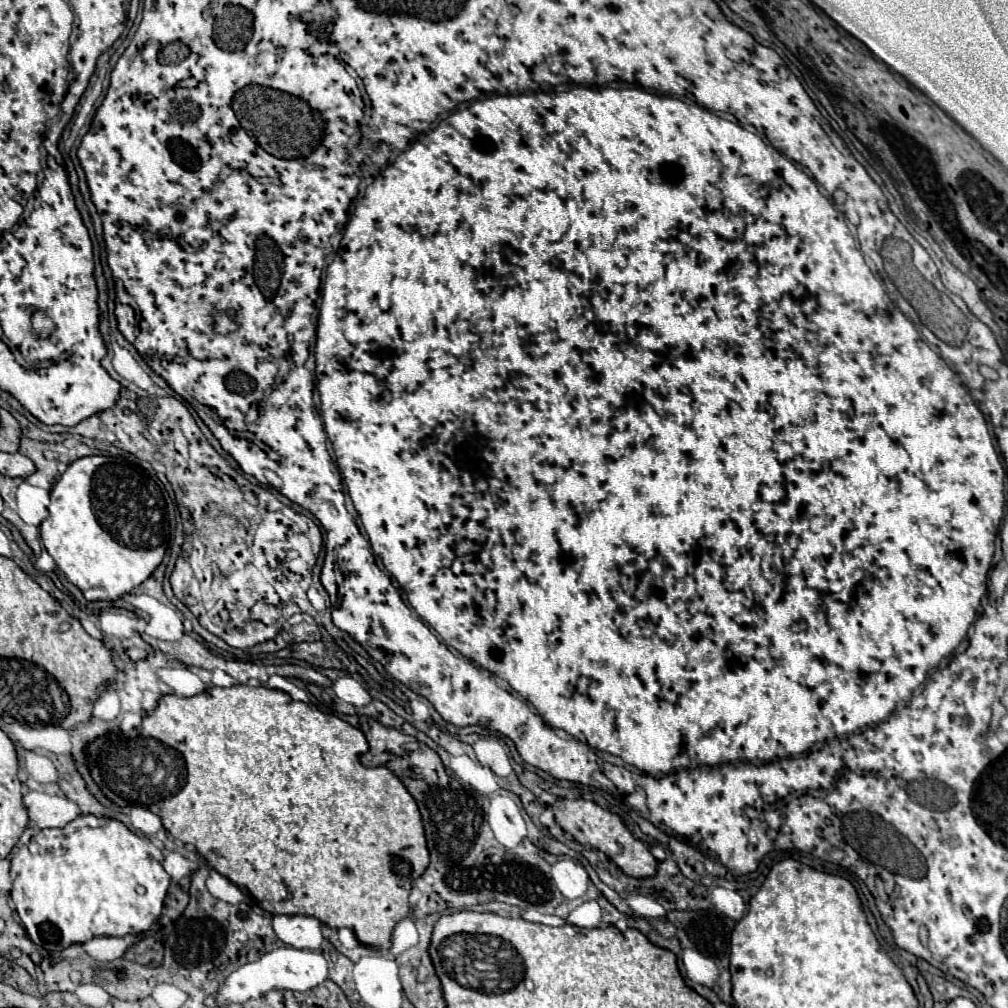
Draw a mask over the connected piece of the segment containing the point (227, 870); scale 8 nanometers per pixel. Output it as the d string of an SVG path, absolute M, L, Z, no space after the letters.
M213 686L203 694L191 698L177 698L167 694L159 700L155 714L145 716L143 722L133 728L129 734L107 734L97 738L87 748L87 762L91 764L91 774L95 782L101 786L107 798L115 804L125 806L125 798L131 804L141 804L151 812L157 812L163 820L167 832L181 840L183 844L193 844L197 852L213 866L219 874L227 876L239 888L247 888L249 894L259 902L259 906L269 914L287 914L287 916L313 916L327 924L329 928L351 928L357 932L357 940L365 946L371 946L379 952L391 948L393 928L397 922L411 914L409 906L409 890L403 884L403 878L395 872L395 860L405 860L411 864L411 870L423 870L429 862L427 838L421 822L419 808L413 796L407 792L403 782L387 768L367 768L361 764L359 756L366 753L369 744L363 732L349 722L333 716L323 714L319 710L311 710L311 706L293 700L287 692L269 690L265 686L231 686L219 688Z

